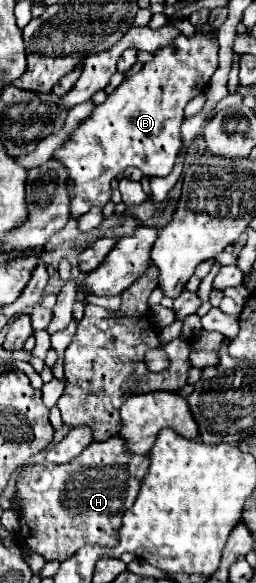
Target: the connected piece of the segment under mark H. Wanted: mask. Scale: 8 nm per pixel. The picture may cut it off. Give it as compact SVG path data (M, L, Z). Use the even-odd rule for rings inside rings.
M114 435L108 441L90 443L76 459L64 465L48 461L36 461L26 465L16 477L16 497L20 499L20 531L16 543L28 549L28 553L44 557L44 561L70 559L84 545L116 547L122 515L124 511L128 511L128 507L132 507L140 491L140 479L148 473L148 463L150 461L146 455L128 453L124 441Z

